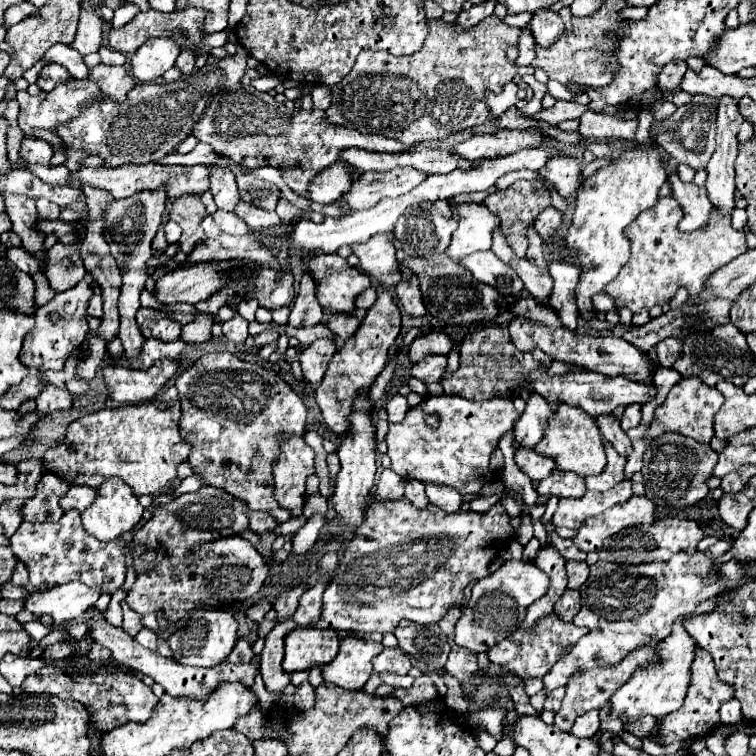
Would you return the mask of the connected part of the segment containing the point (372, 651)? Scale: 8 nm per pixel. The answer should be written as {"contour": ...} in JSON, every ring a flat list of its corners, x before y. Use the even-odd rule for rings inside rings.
{"contour":[[344,635,340,641,340,653,334,661,324,665,324,679,350,691,360,691,372,675,372,657,384,649,382,643,374,643,356,635]]}

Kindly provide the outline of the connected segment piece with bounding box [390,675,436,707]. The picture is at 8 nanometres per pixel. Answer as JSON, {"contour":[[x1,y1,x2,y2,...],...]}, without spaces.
{"contour":[[420,675,410,689,394,689,390,695,400,699,402,705,408,707,408,705,416,705,422,701,432,701,436,697,436,687,430,683,426,675]]}

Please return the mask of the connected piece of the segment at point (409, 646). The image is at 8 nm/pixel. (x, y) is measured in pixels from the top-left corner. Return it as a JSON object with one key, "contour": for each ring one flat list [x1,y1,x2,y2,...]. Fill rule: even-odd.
{"contour":[[402,619,394,635,398,637,398,647,414,661,414,665,426,667,430,671,444,667,450,653,450,645,436,623,420,625]]}

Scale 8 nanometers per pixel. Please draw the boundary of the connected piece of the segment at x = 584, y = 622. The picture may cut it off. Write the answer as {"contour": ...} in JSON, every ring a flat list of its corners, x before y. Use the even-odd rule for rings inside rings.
{"contour":[[694,551,692,555,690,553,676,553,668,563,664,561,654,561,654,563,644,563,644,565,618,565,618,563,604,563,604,561,598,561,594,565,590,565,590,577,588,581,580,587,580,595,582,595,582,609,580,613,574,617,574,623,578,627,588,627,590,633,584,635,568,655,564,655,546,675,544,675,544,689,550,693,554,691,556,687,562,687,562,685,568,685,568,679,576,673,582,673,582,671,588,671,592,667,600,667,600,669,606,669,608,665,616,665,618,661,622,661,630,651,638,649,638,647,644,647,644,645,650,645,652,641,664,641,664,637,668,637,670,629,672,629,672,623,678,619,678,617,684,617,684,615,690,615,696,605,716,593,720,593,720,589,724,589,724,585,732,587,740,581,740,569,744,565,738,565,736,561,730,561,722,567,724,571,724,579,710,585,710,587,704,587,702,585,702,579,704,579,704,573,712,567,712,561,700,553,700,551]]}

